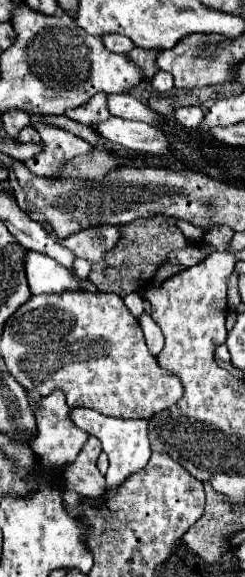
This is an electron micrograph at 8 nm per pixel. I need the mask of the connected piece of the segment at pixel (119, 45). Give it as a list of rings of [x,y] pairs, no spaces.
[[[105,35],[103,43],[109,51],[121,53],[121,55],[127,55],[135,47],[133,41],[129,41],[129,37],[125,37],[125,35]]]

